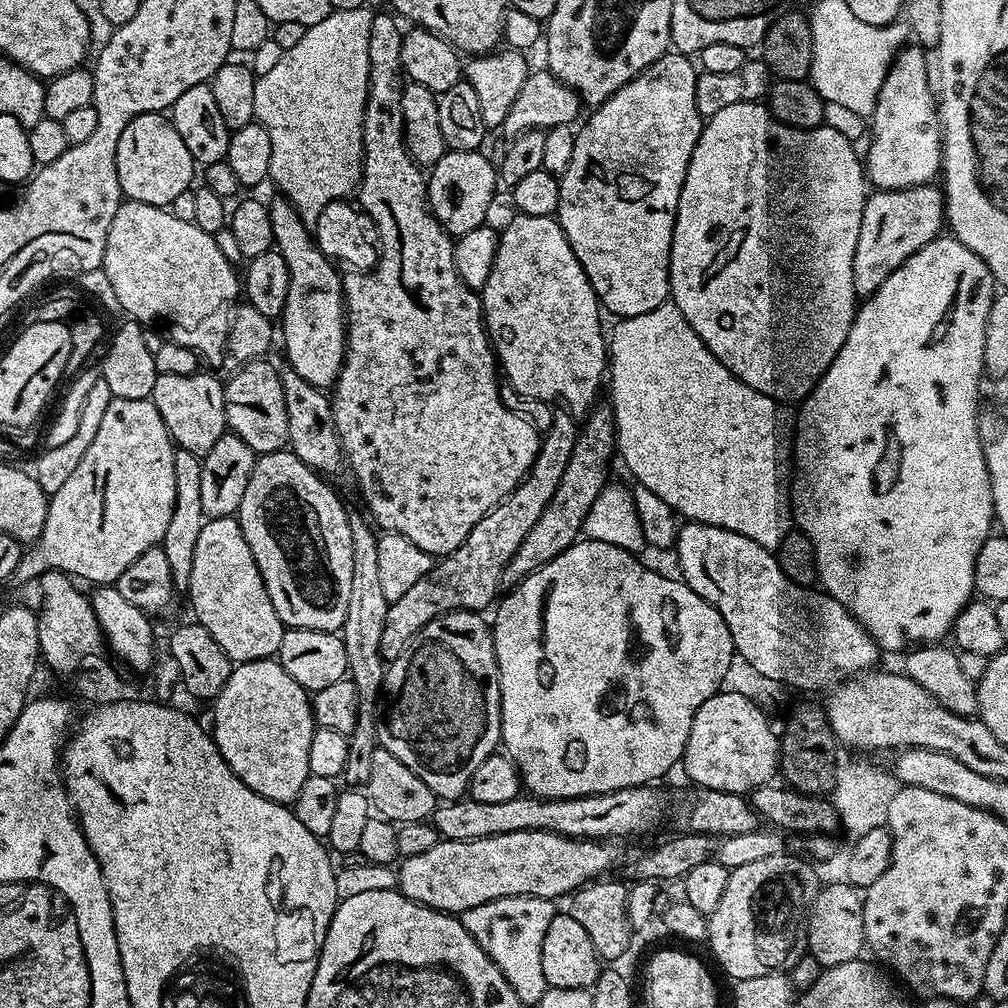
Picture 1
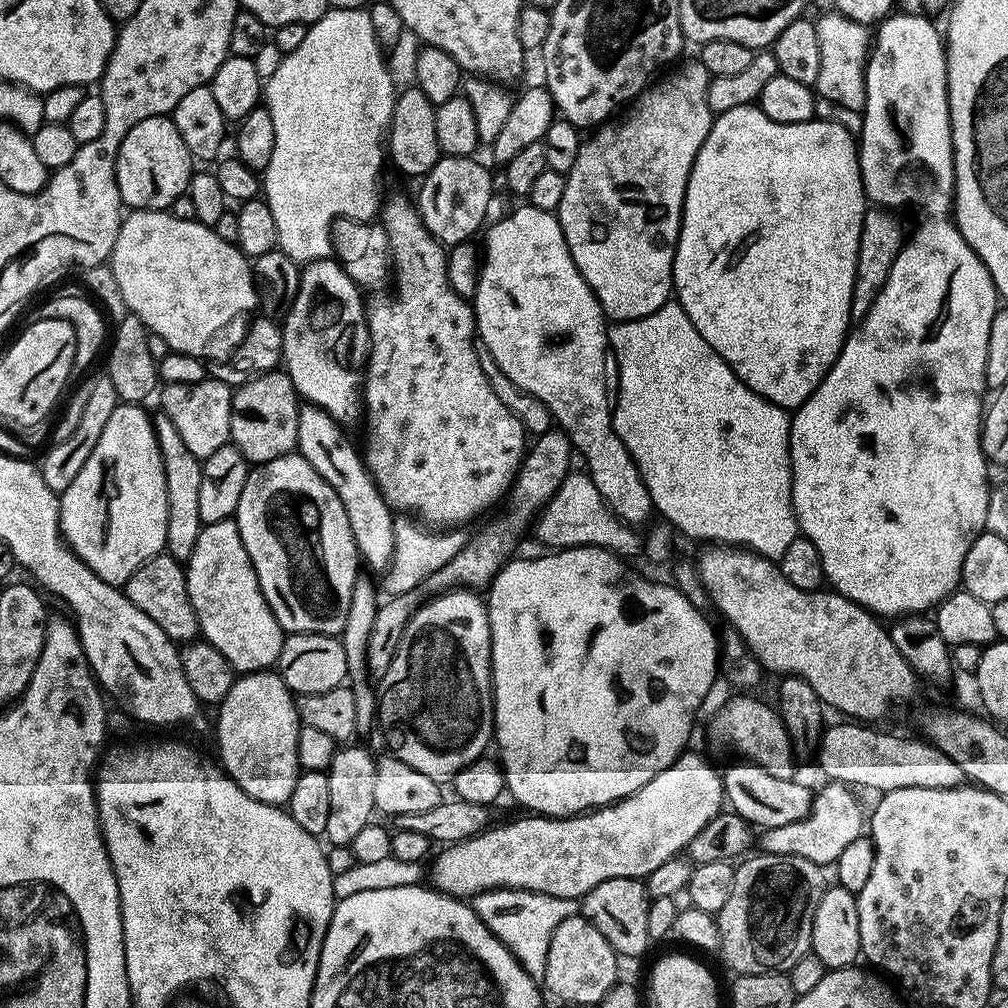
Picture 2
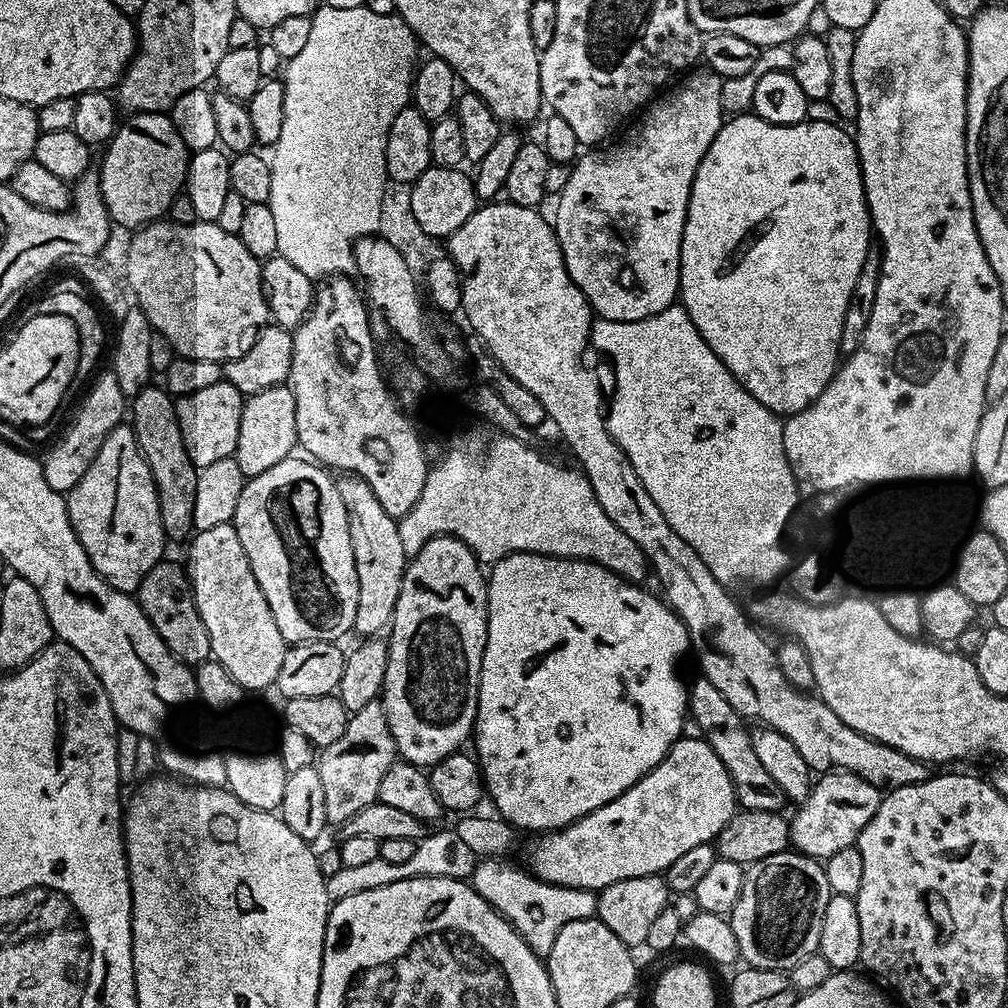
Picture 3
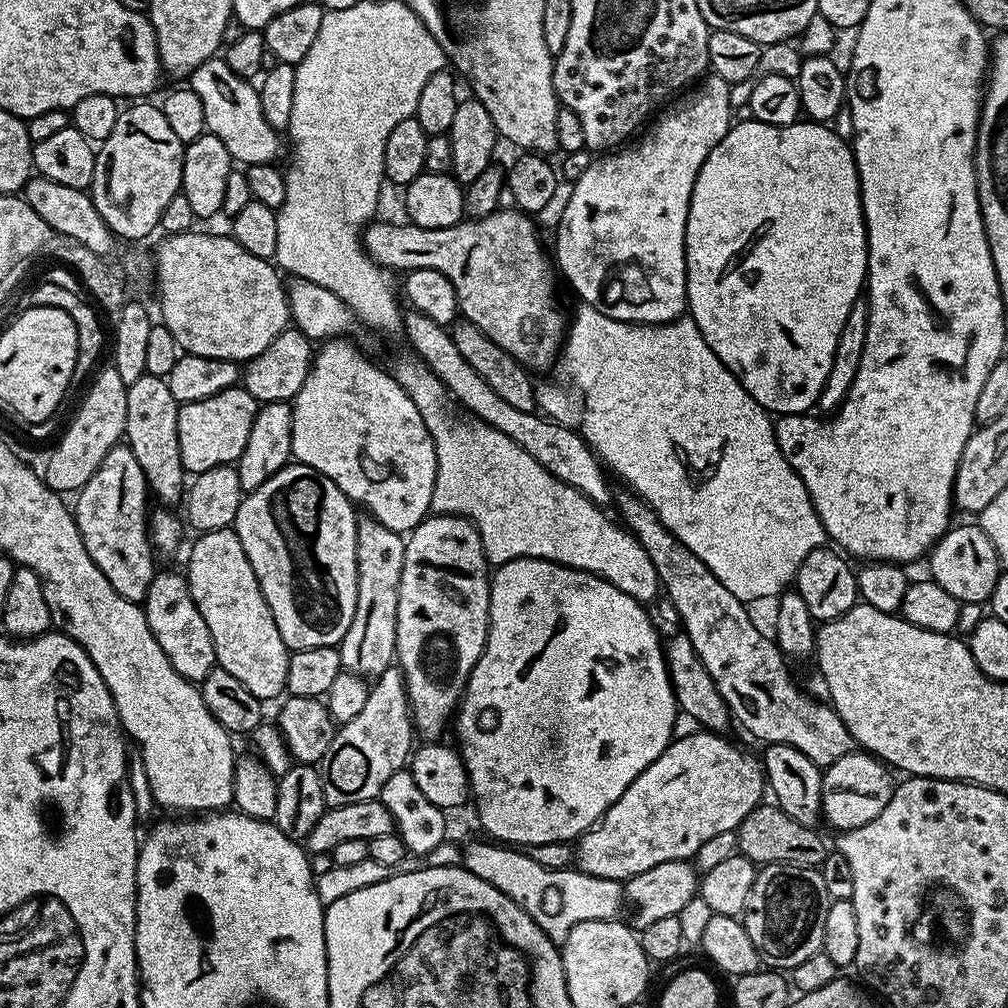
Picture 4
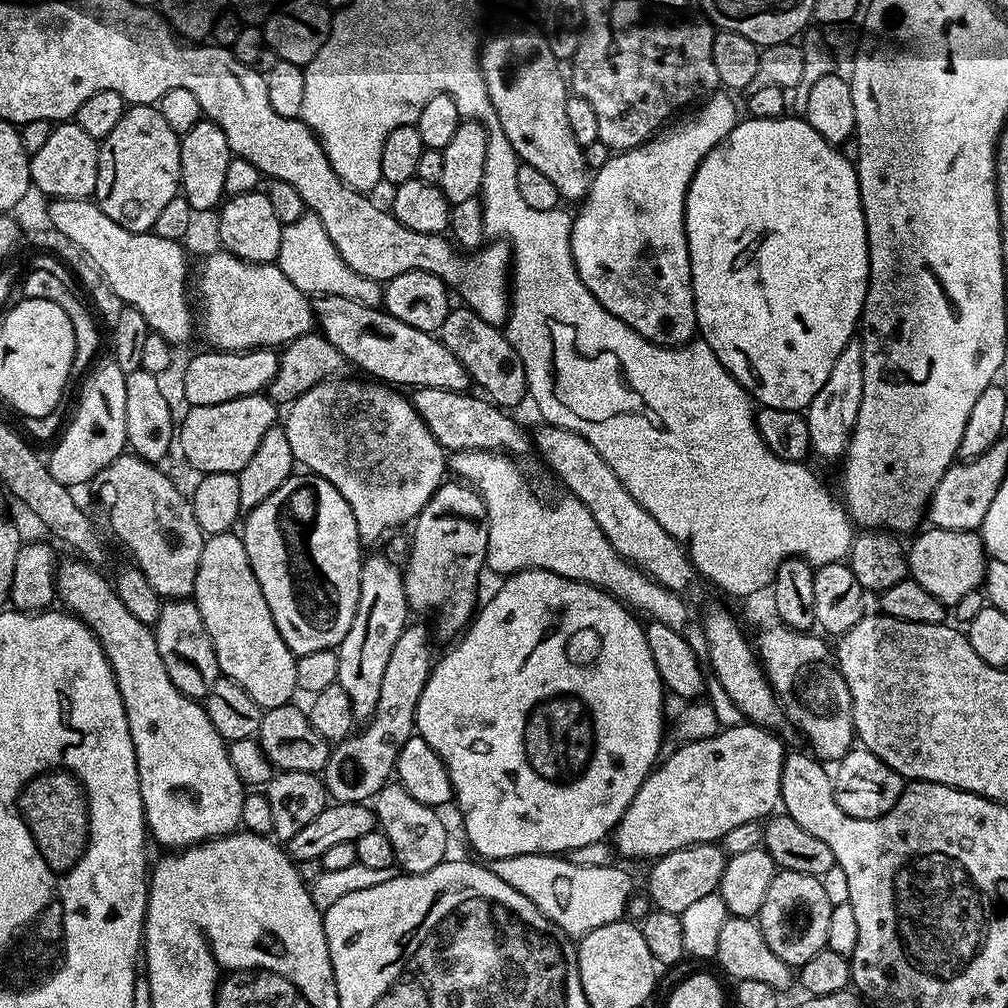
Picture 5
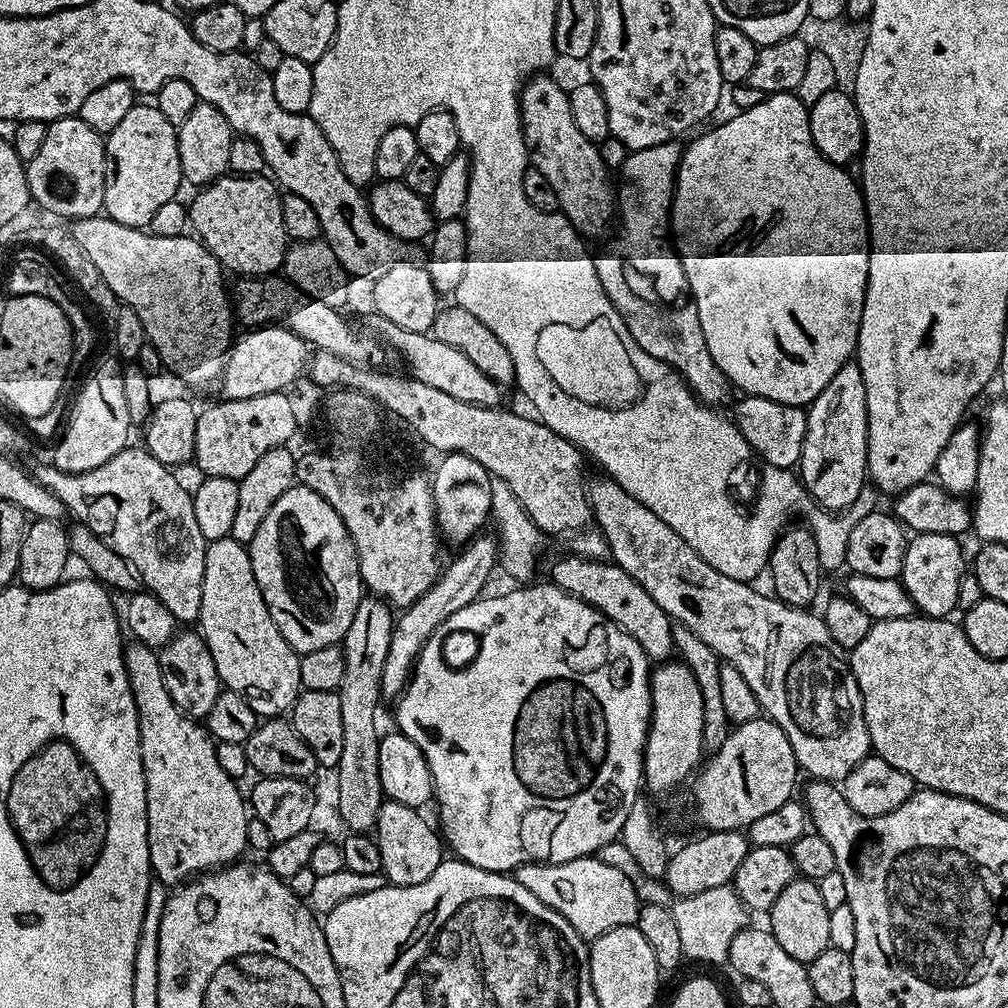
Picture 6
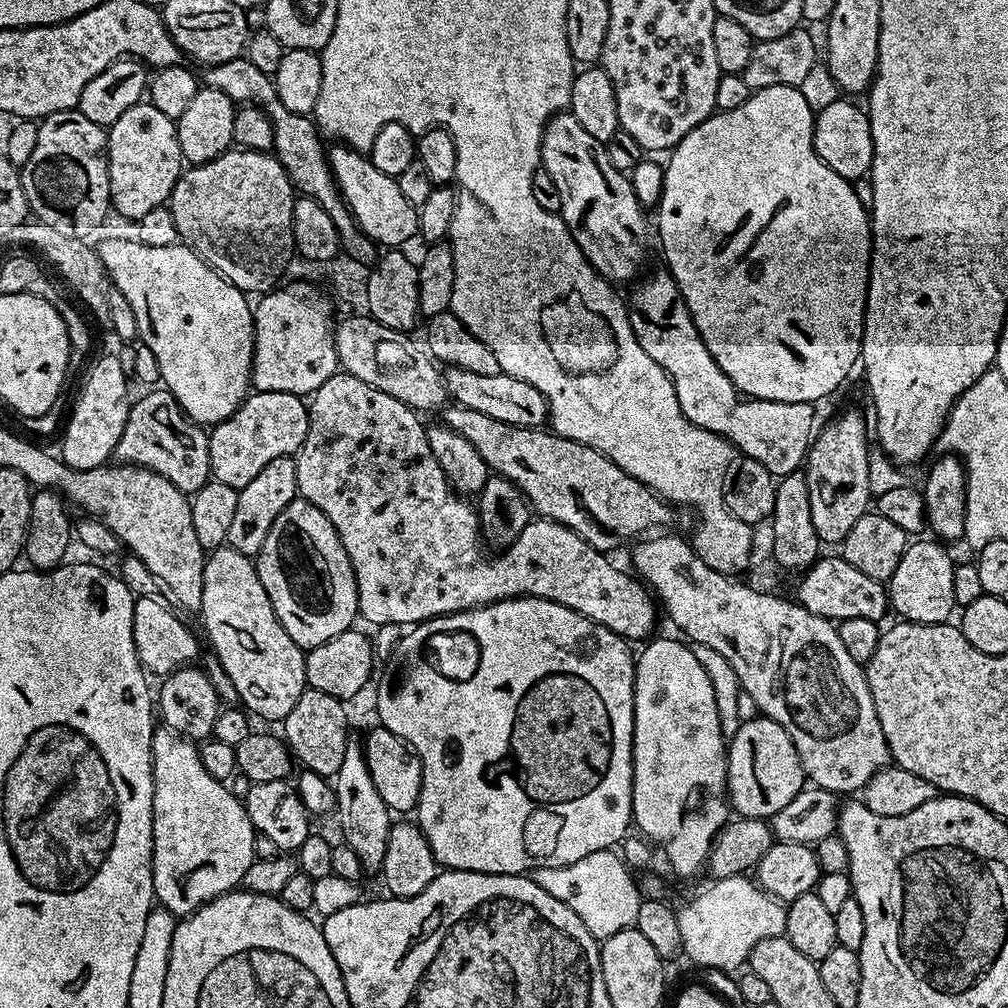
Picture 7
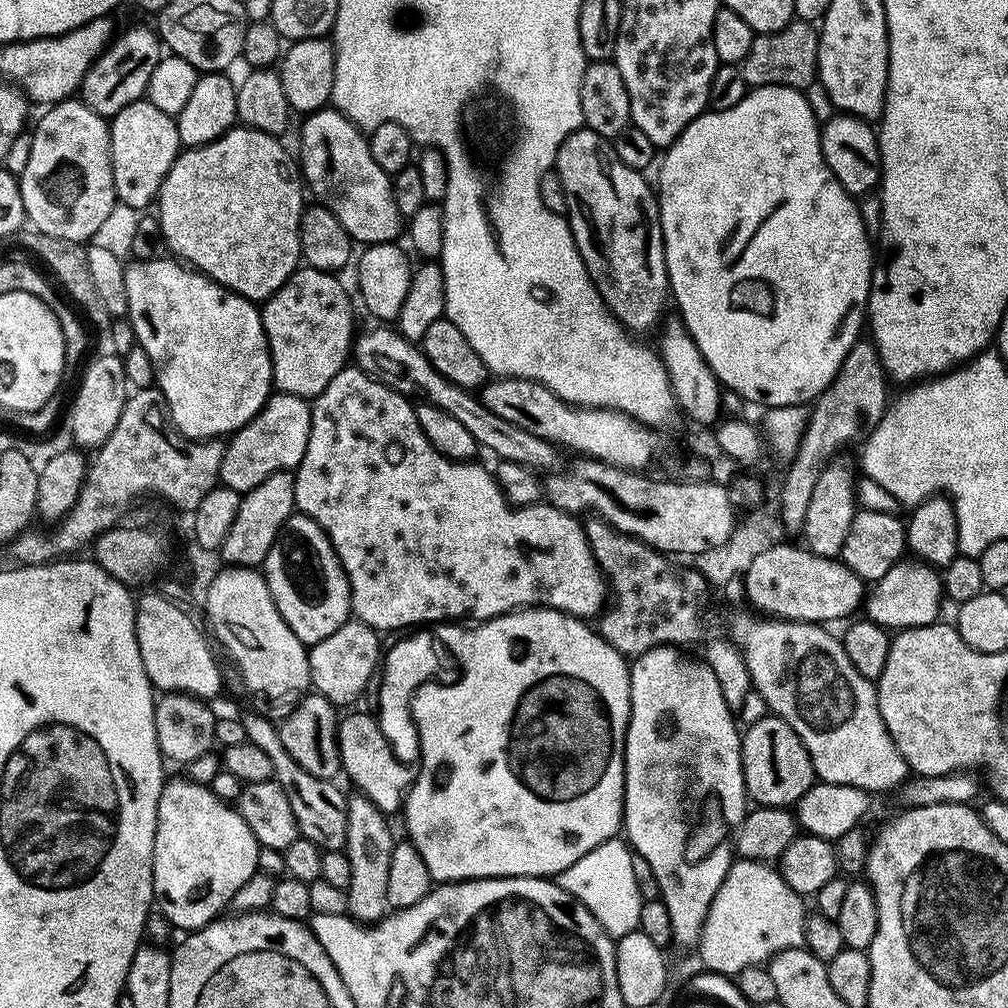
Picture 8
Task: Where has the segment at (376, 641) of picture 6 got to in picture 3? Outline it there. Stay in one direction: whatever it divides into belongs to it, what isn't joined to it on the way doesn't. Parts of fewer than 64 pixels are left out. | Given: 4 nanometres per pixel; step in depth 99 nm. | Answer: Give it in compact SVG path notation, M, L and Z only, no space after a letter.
M341 475L336 480L336 489L342 498L342 506L346 506L350 546L354 546L354 562L358 570L358 610L354 628L357 633L361 632L361 637L367 638L383 633L391 625L406 567L402 537L398 535L397 517L382 510L382 502L378 502L374 490L370 490L362 478Z

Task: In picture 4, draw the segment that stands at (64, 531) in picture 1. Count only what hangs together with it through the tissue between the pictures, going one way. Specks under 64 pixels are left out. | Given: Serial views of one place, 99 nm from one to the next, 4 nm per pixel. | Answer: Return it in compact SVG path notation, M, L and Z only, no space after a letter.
M126 446L111 448L102 458L98 470L90 477L79 492L75 493L76 508L74 504L74 515L76 525L82 534L82 542L86 546L86 554L106 574L106 582L122 594L122 598L143 602L146 598L146 590L150 590L150 582L156 576L158 565L152 561L154 545L150 539L149 517L144 516L144 503L150 500L150 489L146 478L142 474L142 466L138 466L138 458Z

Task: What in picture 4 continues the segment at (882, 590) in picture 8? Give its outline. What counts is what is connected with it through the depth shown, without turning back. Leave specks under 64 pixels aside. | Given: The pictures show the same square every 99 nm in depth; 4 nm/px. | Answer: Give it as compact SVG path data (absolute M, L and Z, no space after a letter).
M979 523L960 524L949 527L948 531L932 545L931 552L927 553L928 568L930 571L930 579L938 586L942 586L942 590L946 590L946 594L954 594L954 598L959 600L961 604L984 604L991 601L994 594L994 586L998 582L1002 571L1000 556L994 550L994 542L990 542L990 538L982 531Z

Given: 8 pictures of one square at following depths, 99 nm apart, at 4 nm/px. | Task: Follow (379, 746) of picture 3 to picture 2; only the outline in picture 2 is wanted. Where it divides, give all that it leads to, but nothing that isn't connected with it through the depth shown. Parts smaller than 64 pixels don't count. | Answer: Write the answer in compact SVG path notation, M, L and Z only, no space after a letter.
M352 746L337 747L326 769L330 782L330 815L326 818L324 836L329 845L338 847L351 845L353 838L362 831L362 826L373 823L376 812L374 774L377 757L371 756L364 748L348 747Z

